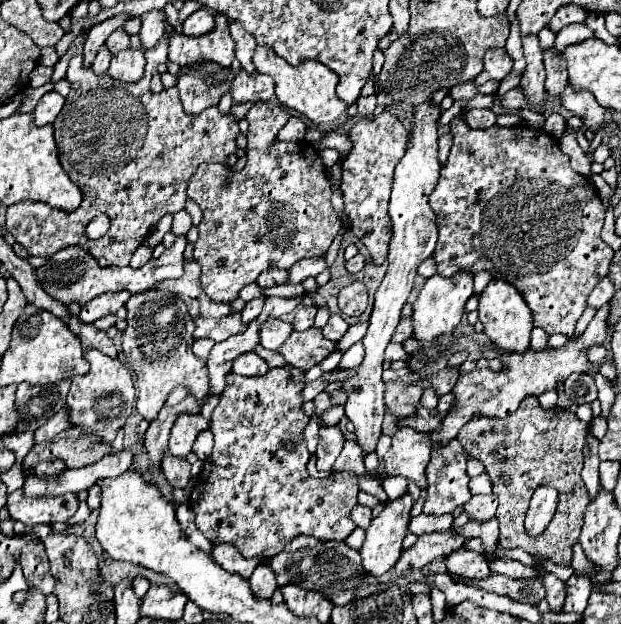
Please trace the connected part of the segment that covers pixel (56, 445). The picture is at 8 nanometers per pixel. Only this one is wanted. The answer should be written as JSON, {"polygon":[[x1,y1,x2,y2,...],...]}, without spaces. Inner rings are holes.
{"polygon":[[70,427,46,443,38,443,20,463,22,469,36,467,40,461,62,459,68,469,78,469,100,461,110,453,110,445,94,439,84,427]]}

